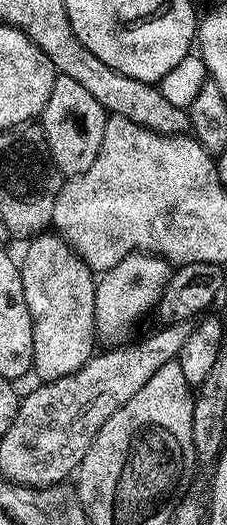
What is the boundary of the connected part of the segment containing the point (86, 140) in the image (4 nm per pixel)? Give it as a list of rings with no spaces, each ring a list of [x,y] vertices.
[[[61,74],[55,75],[52,94],[48,94],[48,102],[44,106],[40,117],[40,123],[46,141],[50,147],[50,153],[54,159],[54,165],[63,177],[79,176],[96,162],[96,154],[100,154],[100,142],[104,142],[104,126],[108,113],[80,86],[73,78]]]

